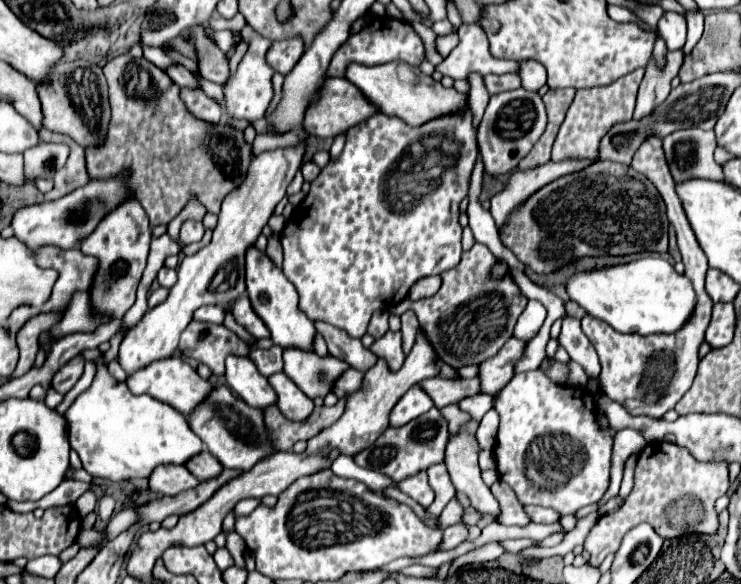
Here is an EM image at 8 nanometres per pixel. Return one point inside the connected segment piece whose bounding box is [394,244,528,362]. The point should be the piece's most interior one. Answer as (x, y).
(470, 317)

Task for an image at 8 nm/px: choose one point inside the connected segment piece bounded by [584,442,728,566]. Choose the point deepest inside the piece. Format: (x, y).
(664, 472)

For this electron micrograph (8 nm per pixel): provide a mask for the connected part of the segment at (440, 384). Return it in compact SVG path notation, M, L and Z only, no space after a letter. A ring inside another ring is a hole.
M440 376L426 378L420 382L422 388L432 396L432 402L436 408L442 408L452 402L460 402L464 396L474 396L478 394L478 380L466 380L466 378L456 378L456 380L442 380Z

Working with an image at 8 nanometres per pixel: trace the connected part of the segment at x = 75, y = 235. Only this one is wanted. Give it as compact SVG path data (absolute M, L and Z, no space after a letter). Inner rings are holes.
M118 176L112 180L90 180L86 186L70 192L68 196L54 200L54 202L42 202L34 206L20 208L12 218L12 230L14 236L24 242L30 250L42 248L42 246L56 246L56 248L74 248L82 238L94 232L98 222L114 210L118 204L122 204L132 192L126 188L126 176Z

